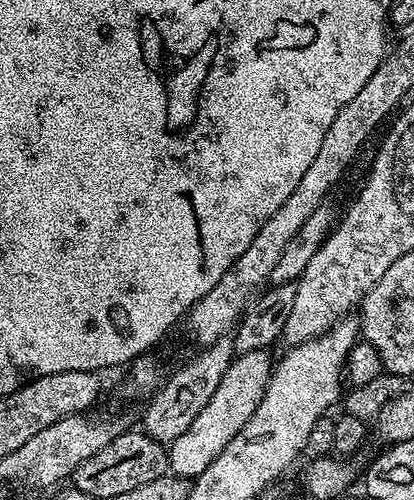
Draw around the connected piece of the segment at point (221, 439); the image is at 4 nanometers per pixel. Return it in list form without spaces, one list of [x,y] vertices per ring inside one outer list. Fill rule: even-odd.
[[[247,351],[234,356],[233,362],[227,367],[223,375],[223,383],[215,387],[215,395],[203,407],[203,411],[175,439],[167,449],[168,452],[168,472],[172,476],[184,479],[195,479],[239,435],[242,427],[255,415],[255,407],[263,399],[265,389],[269,386],[269,376],[275,368],[274,358],[269,358],[270,354],[265,351]]]

